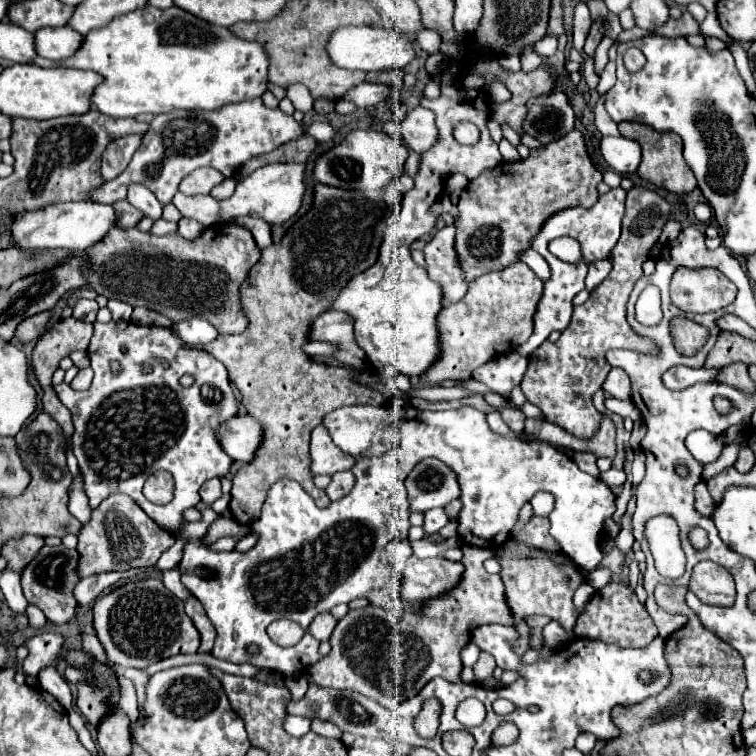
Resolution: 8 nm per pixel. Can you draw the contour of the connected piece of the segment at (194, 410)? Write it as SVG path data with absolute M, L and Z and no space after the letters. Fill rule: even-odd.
M93 322L93 336L87 348L91 368L95 372L93 384L87 392L75 392L69 384L55 386L59 400L73 412L73 452L79 460L79 470L85 480L85 492L89 496L91 508L97 508L101 500L109 494L129 494L161 528L173 532L183 522L183 510L197 506L201 502L199 488L209 478L223 478L231 470L233 458L223 450L217 430L223 422L237 416L239 408L235 402L235 394L227 376L227 368L207 354L201 348L189 348L171 328L157 326L139 326L133 322ZM121 346L127 350L121 352ZM155 358L165 358L169 368L163 368ZM119 360L123 364L123 372L113 376L109 374L109 362ZM143 366L151 366L151 372L143 372ZM183 374L191 374L195 382L189 388L179 384ZM155 470L167 470L175 480L175 494L169 504L153 504L143 496L143 484Z

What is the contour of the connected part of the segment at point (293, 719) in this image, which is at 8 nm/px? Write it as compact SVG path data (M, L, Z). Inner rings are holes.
M287 716L287 720L285 720L285 728L287 728L287 732L289 734L295 734L295 736L301 736L301 734L307 734L307 732L311 731L311 721L313 719L309 719L304 716Z

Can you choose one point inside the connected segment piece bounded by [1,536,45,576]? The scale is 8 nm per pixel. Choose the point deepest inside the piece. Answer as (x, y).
(23, 551)

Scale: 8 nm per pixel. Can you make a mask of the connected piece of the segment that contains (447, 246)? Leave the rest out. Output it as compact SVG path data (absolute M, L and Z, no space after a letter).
M445 226L443 230L439 230L433 236L433 240L425 246L423 252L425 252L429 278L441 284L445 304L451 304L451 302L457 302L459 298L463 298L469 284L457 262L455 228Z

